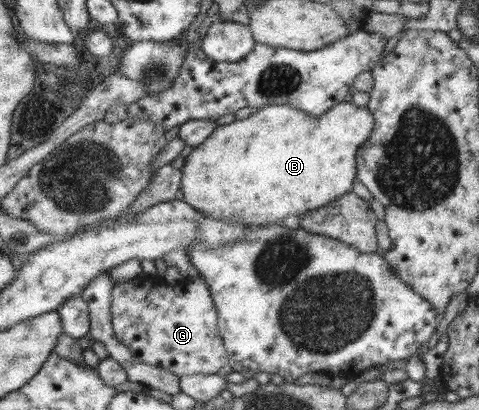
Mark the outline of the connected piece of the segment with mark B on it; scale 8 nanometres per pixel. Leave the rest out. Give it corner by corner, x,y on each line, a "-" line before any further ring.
339,101
330,109
327,109
320,115
308,115
299,109
294,109
291,105
270,105
266,108
258,108
256,112
247,118
234,120
229,124
218,126
212,135
204,143
193,147
184,169
182,169
182,187
184,201
198,211
214,217
222,222
238,222
242,226
254,228
256,226
266,226
269,224
278,224
287,216
299,215
307,210
316,210
319,207
329,204
336,200
340,195
352,192
353,182
356,181
356,163
355,155
359,145
363,144
366,136
371,133
373,126
372,114
366,107
358,107
351,102

